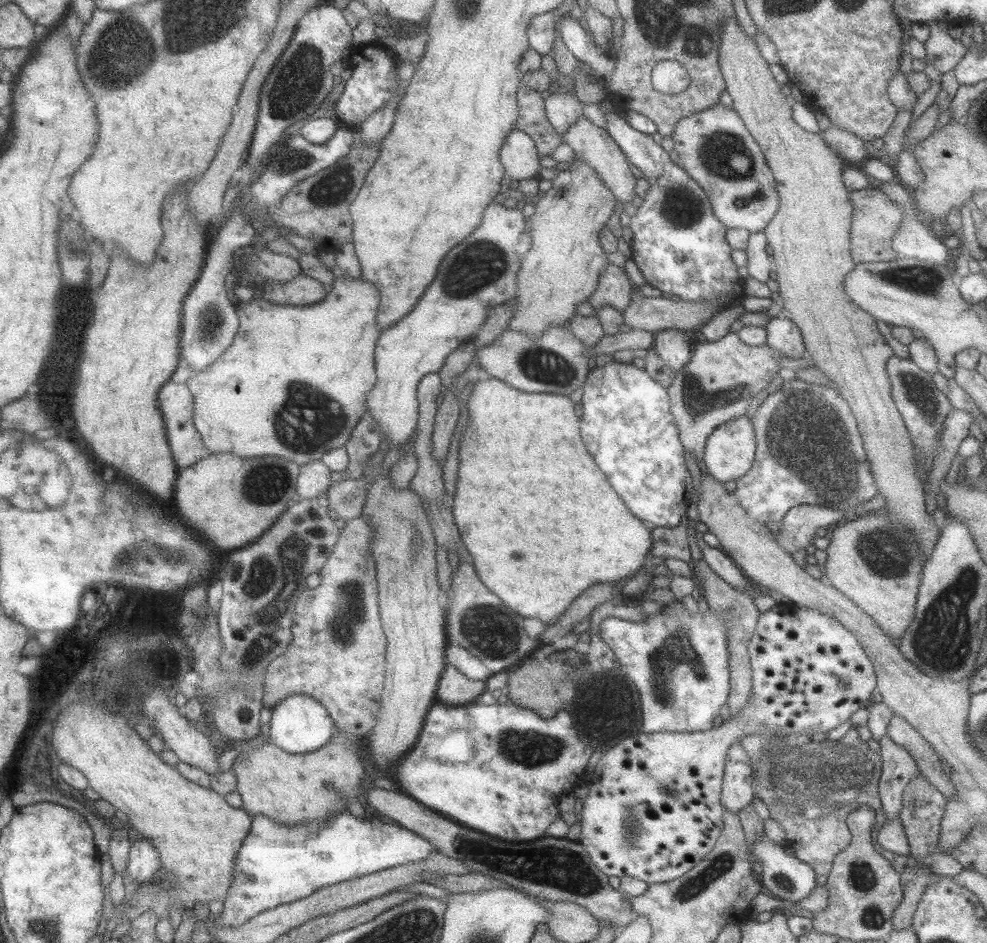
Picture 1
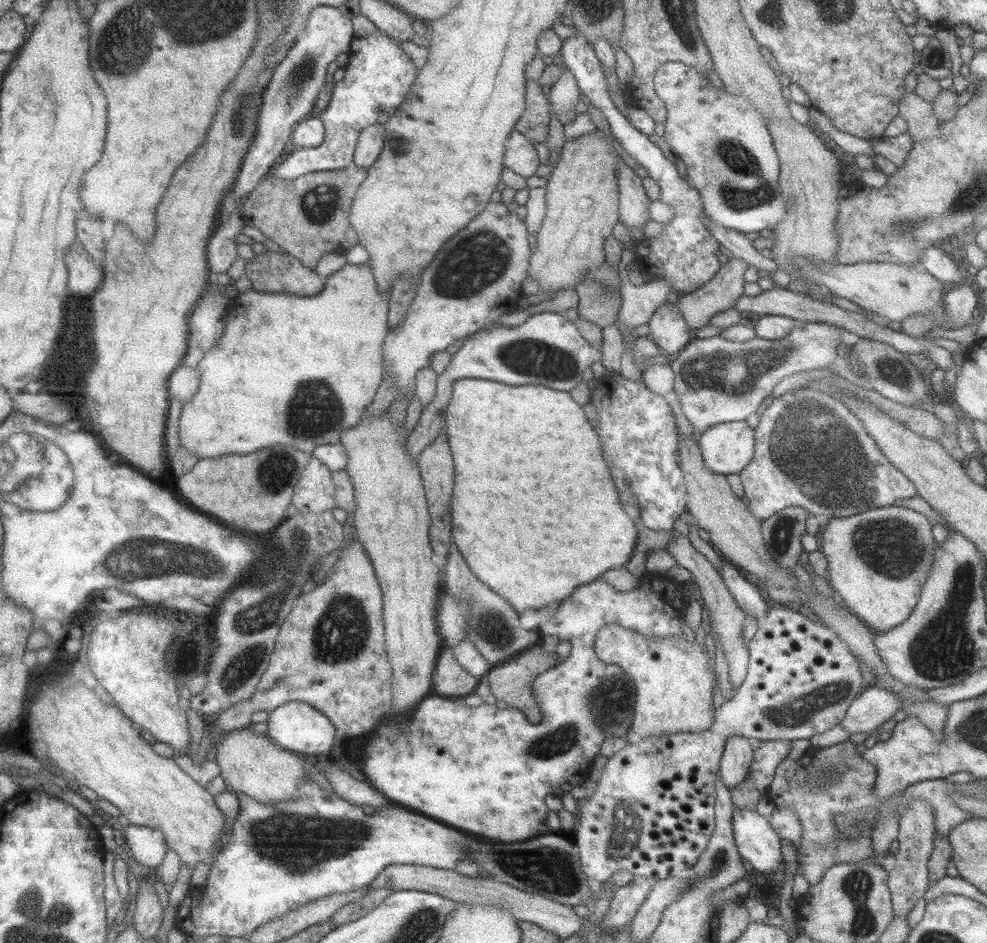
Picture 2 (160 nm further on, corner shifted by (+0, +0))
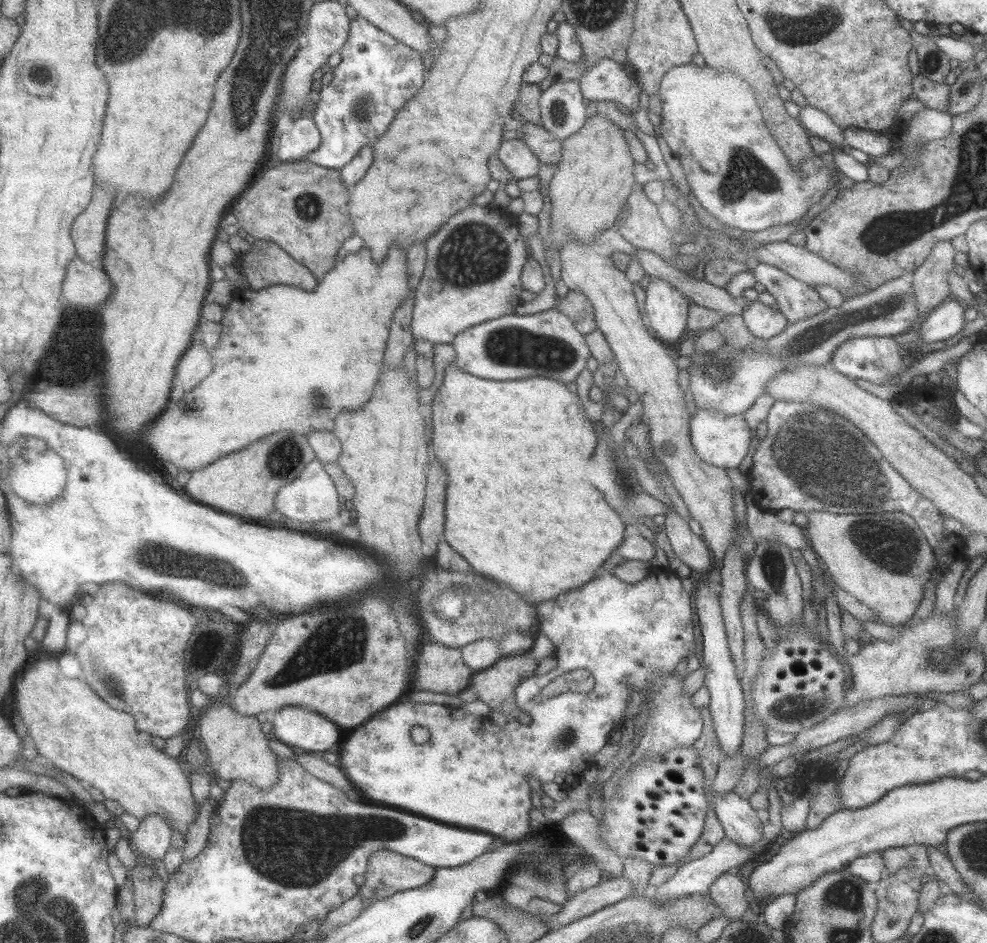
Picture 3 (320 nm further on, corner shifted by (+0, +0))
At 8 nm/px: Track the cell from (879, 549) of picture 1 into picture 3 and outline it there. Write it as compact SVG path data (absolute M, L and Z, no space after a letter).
M807 511L807 522L802 530L807 544L812 549L827 576L845 592L868 606L878 616L881 623L888 626L904 624L911 618L922 599L923 584L929 580L936 560L923 533L909 516L901 512L875 514L841 514L823 511Z

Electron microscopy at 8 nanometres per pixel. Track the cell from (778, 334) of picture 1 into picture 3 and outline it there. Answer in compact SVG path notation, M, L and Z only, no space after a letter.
M757 300L741 309L740 315L747 330L762 340L779 334L788 324L777 309L765 306Z

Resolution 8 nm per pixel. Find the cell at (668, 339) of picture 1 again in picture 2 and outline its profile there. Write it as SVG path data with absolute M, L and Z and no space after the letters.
M668 302L652 312L647 326L648 338L669 358L674 358L693 339L693 331L687 326L680 312Z

